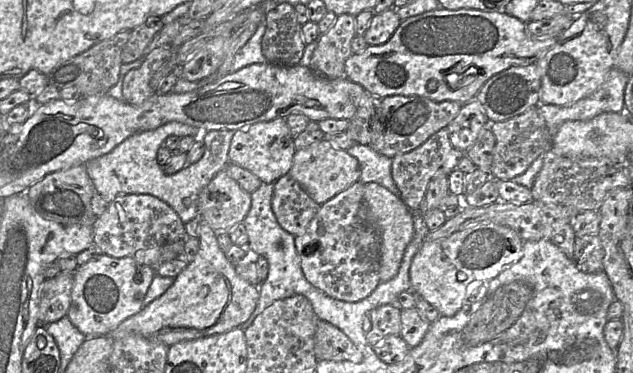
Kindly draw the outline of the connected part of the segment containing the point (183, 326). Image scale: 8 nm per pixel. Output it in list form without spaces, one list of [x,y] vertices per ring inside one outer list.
[[[198,219],[200,248],[195,259],[175,278],[174,285],[163,296],[111,332],[108,336],[112,340],[140,335],[171,347],[182,341],[227,333],[250,318],[260,298],[259,287],[236,273],[235,266],[219,247],[216,233],[203,219]]]

